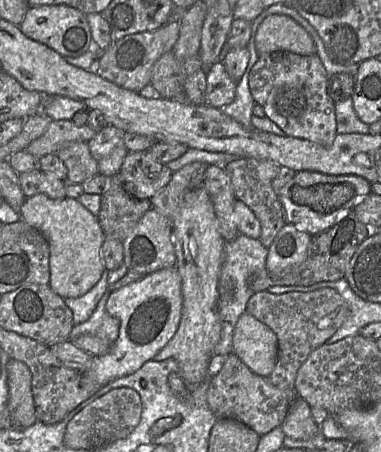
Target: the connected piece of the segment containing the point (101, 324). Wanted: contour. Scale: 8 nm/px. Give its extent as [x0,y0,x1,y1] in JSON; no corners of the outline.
[70,290,120,343]

